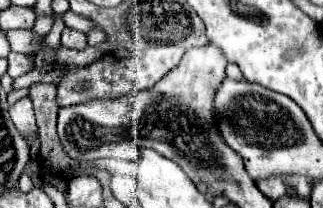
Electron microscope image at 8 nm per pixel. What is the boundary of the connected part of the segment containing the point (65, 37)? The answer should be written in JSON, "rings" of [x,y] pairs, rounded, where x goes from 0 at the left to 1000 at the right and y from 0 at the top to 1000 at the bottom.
{"rings":[[[198,130],[198,149],[192,149],[192,216],[198,226],[217,226],[217,236],[260,236],[266,168],[260,159],[241,159],[229,139]]]}

